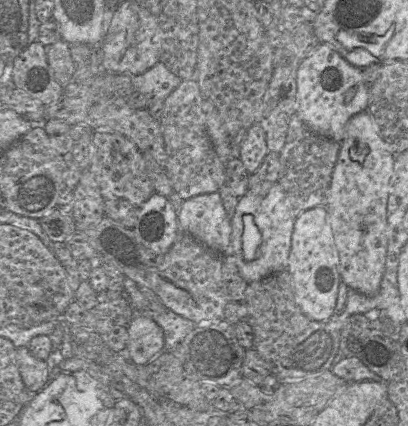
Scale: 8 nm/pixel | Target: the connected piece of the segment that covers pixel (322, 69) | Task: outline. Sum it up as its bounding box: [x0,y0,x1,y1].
[297,44,369,143]

